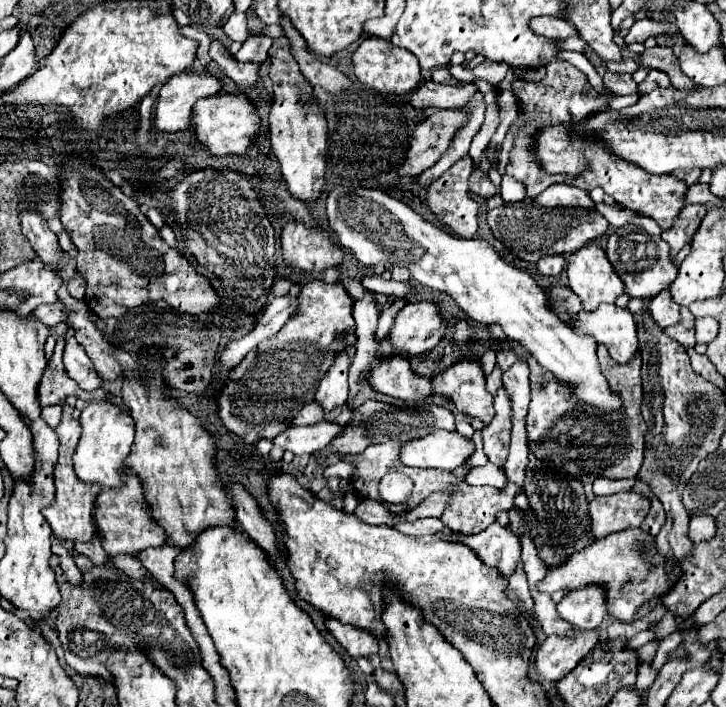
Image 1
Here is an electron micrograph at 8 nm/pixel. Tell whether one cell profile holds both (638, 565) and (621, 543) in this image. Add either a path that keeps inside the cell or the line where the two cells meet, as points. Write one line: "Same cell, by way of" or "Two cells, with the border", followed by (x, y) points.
Same cell, by way of (629, 554)

